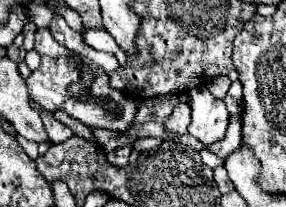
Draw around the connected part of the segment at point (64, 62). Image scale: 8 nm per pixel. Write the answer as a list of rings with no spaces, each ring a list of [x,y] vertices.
[[[36,29],[34,49],[42,57],[42,63],[36,71],[30,73],[26,85],[30,97],[36,103],[40,103],[46,111],[60,109],[88,127],[100,127],[110,131],[124,131],[128,125],[132,125],[134,115],[138,111],[138,103],[128,99],[122,91],[110,87],[110,77],[100,65],[60,45],[52,37],[50,29]]]

